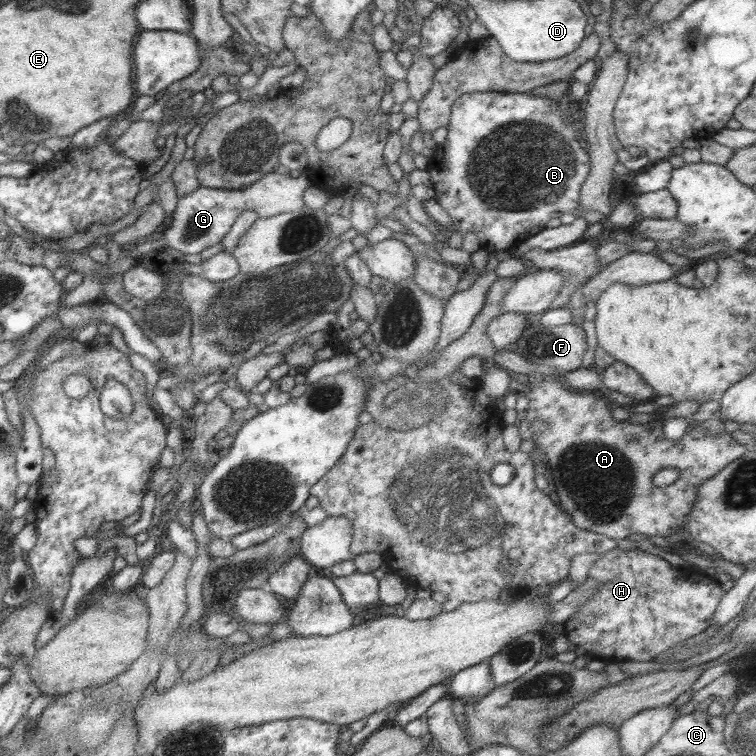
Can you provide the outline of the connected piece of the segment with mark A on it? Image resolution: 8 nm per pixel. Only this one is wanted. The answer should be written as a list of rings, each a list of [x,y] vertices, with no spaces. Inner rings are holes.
[[[545,375],[541,382],[526,382],[526,385],[525,417],[517,424],[520,440],[531,440],[536,452],[542,456],[543,463],[551,469],[551,480],[555,485],[555,494],[561,504],[560,508],[570,517],[573,525],[577,529],[607,536],[615,541],[623,541],[630,534],[668,538],[679,532],[683,519],[695,501],[697,486],[717,475],[717,472],[721,472],[721,469],[733,460],[739,459],[750,447],[739,444],[724,430],[718,433],[708,433],[697,425],[688,426],[681,438],[675,442],[667,440],[662,429],[663,423],[659,418],[643,424],[630,424],[628,420],[615,420],[611,417],[612,407],[607,397],[598,392],[571,390],[555,375]],[[533,419],[543,419],[547,424],[546,428],[534,434],[530,428]],[[665,468],[677,469],[679,476],[669,486],[657,488],[652,479],[657,472]]]

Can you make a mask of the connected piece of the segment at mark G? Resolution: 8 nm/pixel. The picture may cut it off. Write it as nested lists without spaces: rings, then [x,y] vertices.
[[[264,174],[259,180],[240,188],[218,189],[199,185],[195,190],[177,199],[167,228],[163,232],[165,246],[185,255],[197,254],[218,242],[229,232],[234,220],[245,210],[252,210],[259,217],[268,217],[282,212],[291,212],[303,206],[303,189],[310,185],[305,176],[292,178],[288,174]]]

